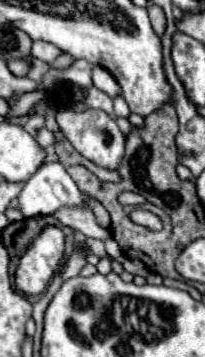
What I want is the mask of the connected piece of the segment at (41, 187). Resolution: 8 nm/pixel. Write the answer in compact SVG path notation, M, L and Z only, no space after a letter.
M61 161L45 163L19 193L23 217L51 215L65 205L81 205L81 191Z

